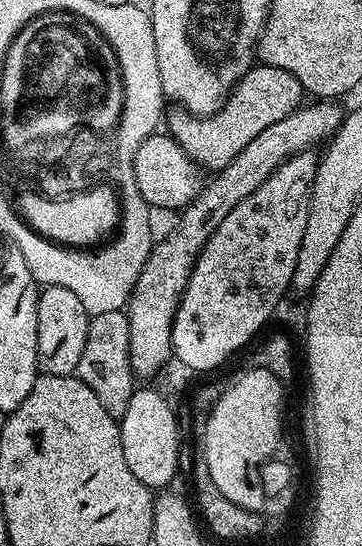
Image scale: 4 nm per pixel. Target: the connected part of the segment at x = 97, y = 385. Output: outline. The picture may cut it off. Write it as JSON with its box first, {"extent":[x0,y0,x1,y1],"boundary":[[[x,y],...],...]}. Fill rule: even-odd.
{"extent":[75,309,138,419],"boundary":[[[124,309],[89,316],[86,347],[82,347],[82,359],[78,359],[75,376],[98,395],[98,403],[106,407],[111,417],[119,419],[126,415],[126,407],[138,388],[138,378],[130,367],[130,325]]]}

